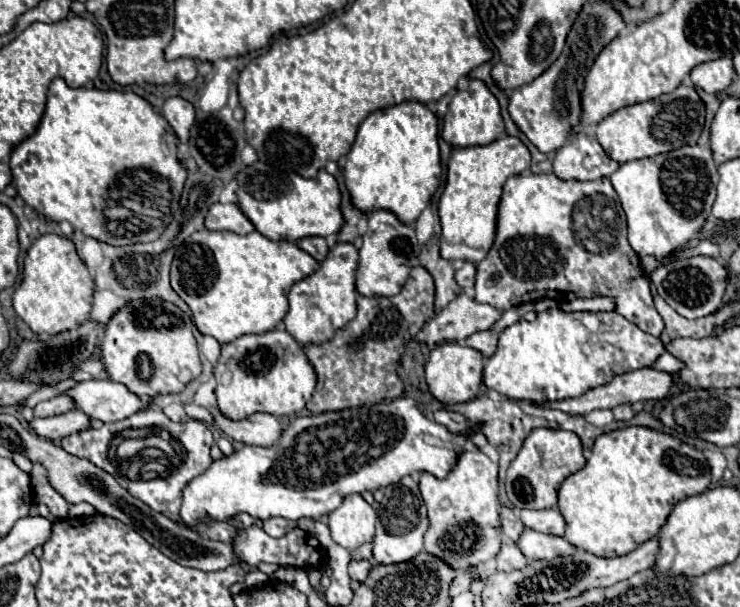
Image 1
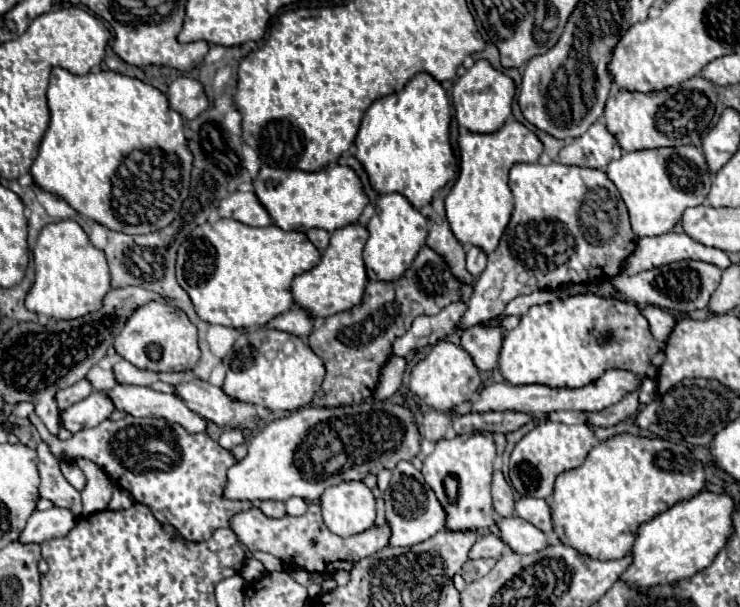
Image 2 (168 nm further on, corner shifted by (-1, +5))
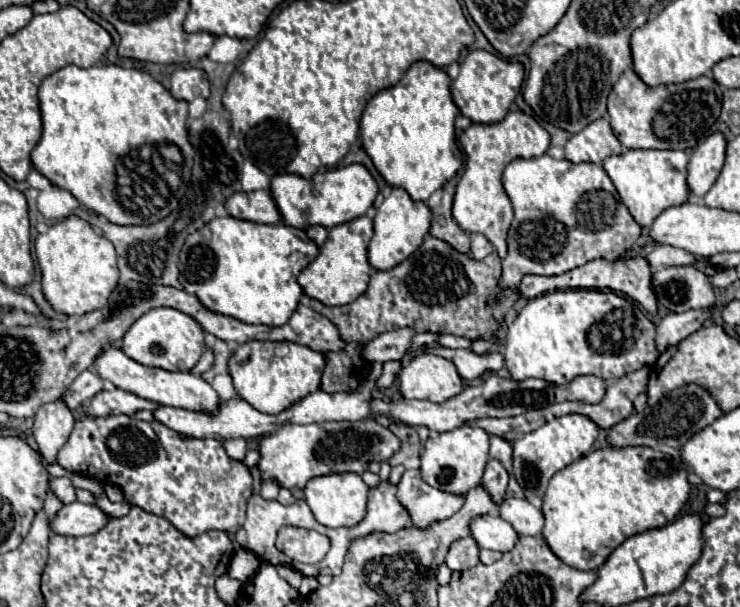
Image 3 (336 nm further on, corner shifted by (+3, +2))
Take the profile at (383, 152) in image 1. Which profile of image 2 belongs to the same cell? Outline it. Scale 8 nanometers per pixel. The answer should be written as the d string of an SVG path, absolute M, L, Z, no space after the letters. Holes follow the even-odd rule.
M428 72L416 74L400 92L378 98L364 114L356 136L356 158L362 162L376 192L404 194L414 208L430 204L436 190L456 176L456 156L450 146L450 100L446 90Z

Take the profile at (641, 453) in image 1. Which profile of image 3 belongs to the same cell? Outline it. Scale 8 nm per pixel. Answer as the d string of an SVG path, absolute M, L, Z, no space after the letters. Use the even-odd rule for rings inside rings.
M604 447L596 449L572 465L558 471L550 483L548 491L544 495L542 513L546 517L544 525L544 539L564 563L568 563L574 569L582 571L596 571L606 563L610 553L628 537L642 533L646 529L662 527L670 523L682 505L688 501L690 495L690 483L688 483L688 471L680 459L674 459L662 451L656 451L652 447Z

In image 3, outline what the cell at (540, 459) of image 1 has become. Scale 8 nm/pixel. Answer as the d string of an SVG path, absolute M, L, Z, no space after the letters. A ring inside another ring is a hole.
M566 415L566 417L558 417L558 419L542 425L540 429L516 439L514 453L512 453L512 461L514 461L512 473L514 473L514 479L518 481L518 485L524 489L526 499L530 499L534 495L544 497L550 477L556 471L564 469L568 463L574 463L576 459L586 455L592 449L592 443L596 441L598 431L600 431L598 425L594 425L588 417Z

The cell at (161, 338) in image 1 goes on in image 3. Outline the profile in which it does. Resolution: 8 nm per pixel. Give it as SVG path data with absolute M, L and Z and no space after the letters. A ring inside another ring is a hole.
M156 307L130 325L122 337L122 351L130 359L148 367L160 367L166 371L190 371L204 351L204 333L202 327L186 313L170 307Z

